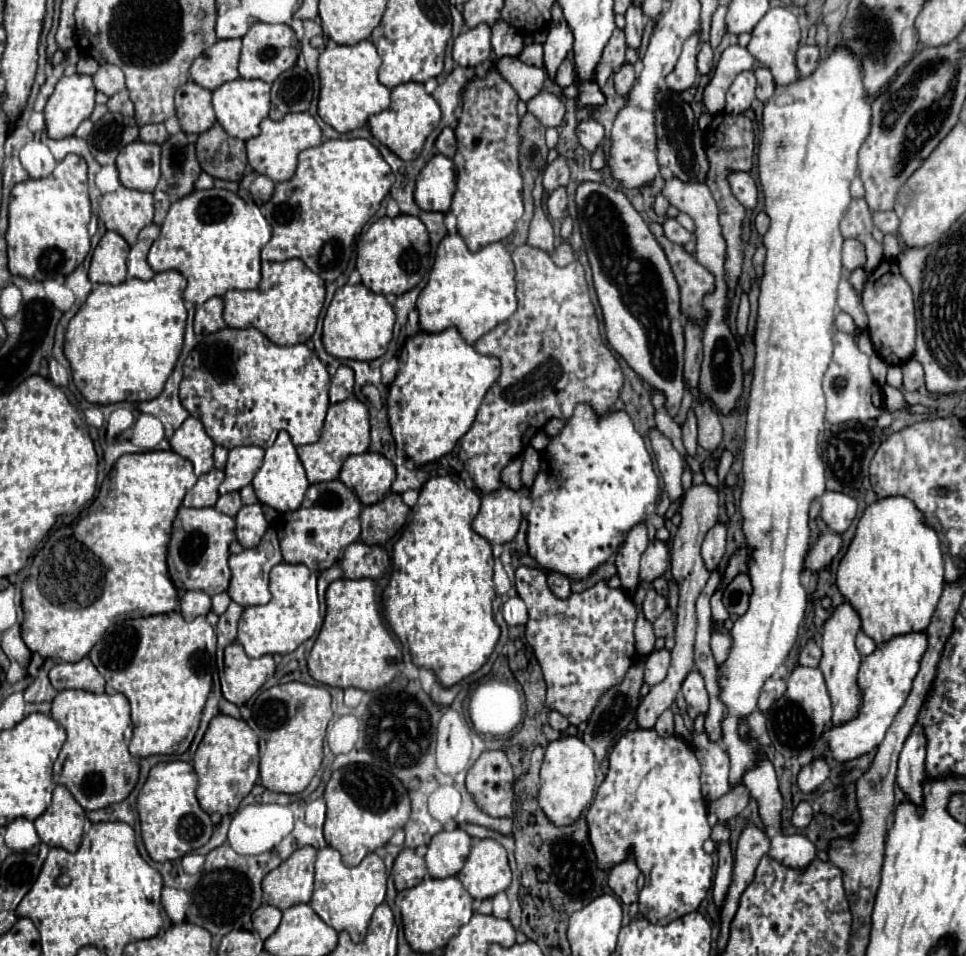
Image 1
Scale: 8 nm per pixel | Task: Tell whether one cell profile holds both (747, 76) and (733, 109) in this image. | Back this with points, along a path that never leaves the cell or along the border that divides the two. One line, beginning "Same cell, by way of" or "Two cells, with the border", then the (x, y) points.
Same cell, by way of (751, 80), (749, 88)

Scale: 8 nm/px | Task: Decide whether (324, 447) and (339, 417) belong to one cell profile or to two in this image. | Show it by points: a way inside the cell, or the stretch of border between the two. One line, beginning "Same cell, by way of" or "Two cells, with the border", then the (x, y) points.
Same cell, by way of (329, 430)

